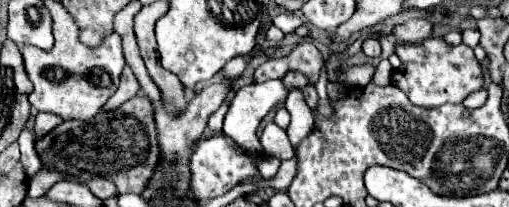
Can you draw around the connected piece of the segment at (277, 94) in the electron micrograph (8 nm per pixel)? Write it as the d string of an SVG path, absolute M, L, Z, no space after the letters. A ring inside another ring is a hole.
M268 80L268 82L262 82L262 84L250 84L250 86L242 86L230 108L228 108L228 114L224 118L224 134L228 138L232 138L240 148L244 148L244 152L250 152L250 154L262 154L262 144L256 136L256 130L262 122L268 112L275 106L283 106L288 96L289 90L285 87L282 80Z

